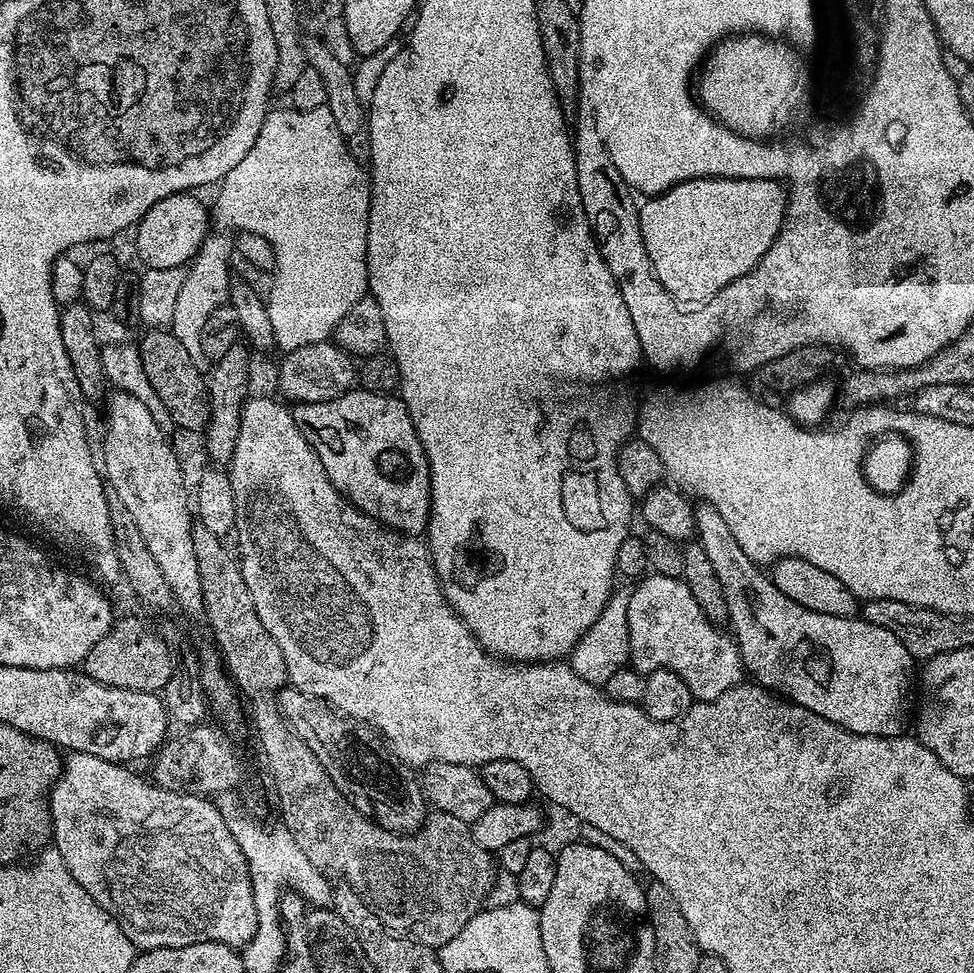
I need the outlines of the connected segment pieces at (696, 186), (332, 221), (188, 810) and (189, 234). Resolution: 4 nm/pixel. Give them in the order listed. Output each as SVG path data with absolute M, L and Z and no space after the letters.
M721 176L681 180L659 194L649 195L645 200L648 201L638 208L644 249L658 282L681 306L699 306L730 282L754 270L762 254L766 254L766 250L778 238L788 205L786 189L781 181Z
M285 106L285 108L275 108L273 107L265 115L262 126L258 130L258 138L254 138L254 146L250 146L250 150L246 150L246 158L242 158L242 162L238 162L238 166L234 166L234 170L230 170L225 174L223 180L219 181L218 189L220 188L220 193L216 196L216 212L214 208L214 216L215 219L217 216L228 228L250 231L253 235L260 235L273 247L275 267L270 276L272 277L272 289L269 290L268 294L266 292L266 303L268 312L272 316L275 347L277 349L280 348L279 351L281 353L285 353L298 350L302 346L310 346L311 344L328 340L335 333L338 322L342 322L342 318L346 313L359 300L363 300L368 292L366 234L368 233L368 211L372 201L372 186L365 165L352 155L352 151L348 148L348 143L342 138L342 134L338 134L338 126L334 122L334 114L330 114L328 107L302 109Z
M73 752L67 757L59 780L52 786L52 794L48 801L48 809L52 812L52 840L55 848L62 854L62 862L66 862L70 874L80 883L82 890L86 890L86 894L90 894L90 898L94 898L94 902L98 902L98 906L102 906L102 910L110 913L118 922L118 926L122 926L126 938L130 938L130 942L135 944L137 949L177 948L198 942L218 942L237 950L243 949L244 945L252 941L258 930L258 914L254 902L252 875L246 858L237 855L240 847L235 834L226 826L225 813L219 812L212 805L211 799L200 794L185 794L180 790L169 790L159 786L151 786L152 788L144 792L143 778L135 776L132 770L123 764L106 762L106 758L98 758L94 754Z
M179 192L160 199L137 224L136 250L142 264L152 269L172 269L187 265L196 255L201 242L209 235L210 212L193 193Z

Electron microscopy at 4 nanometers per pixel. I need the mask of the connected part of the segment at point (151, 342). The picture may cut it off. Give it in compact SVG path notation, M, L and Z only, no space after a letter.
M153 328L145 333L145 336L138 340L140 357L142 358L142 366L146 370L146 378L150 378L150 386L160 399L161 409L172 415L172 420L178 427L185 428L188 432L198 431L199 433L209 423L209 392L205 373L204 376L200 373L202 371L201 365L196 364L193 358L190 358L186 346L182 346L182 342L178 342L178 338L172 331Z

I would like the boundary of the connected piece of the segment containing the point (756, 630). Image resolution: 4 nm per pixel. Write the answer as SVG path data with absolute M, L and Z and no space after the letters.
M700 502L700 504L695 505L694 511L696 513L695 535L698 537L699 544L706 550L706 558L710 558L710 566L714 566L714 574L718 574L718 582L722 582L722 594L726 598L726 610L728 611L727 623L732 624L730 635L736 641L736 649L740 652L740 661L744 663L745 673L760 687L767 688L768 691L777 693L783 699L791 700L792 703L802 706L806 710L814 710L814 714L826 718L854 734L898 736L907 733L910 728L910 721L914 716L914 672L912 676L914 661L910 650L906 650L906 646L902 646L902 642L898 642L898 638L894 638L894 634L890 634L890 630L882 630L882 626L874 626L863 618L857 618L855 615L835 617L831 614L820 614L817 611L808 610L805 606L798 605L794 602L794 599L788 598L786 594L779 590L771 575L762 570L761 565L755 564L742 550L742 546L738 546L734 534L730 534L730 526L726 526L726 520L722 518L722 514L718 514L714 505Z

